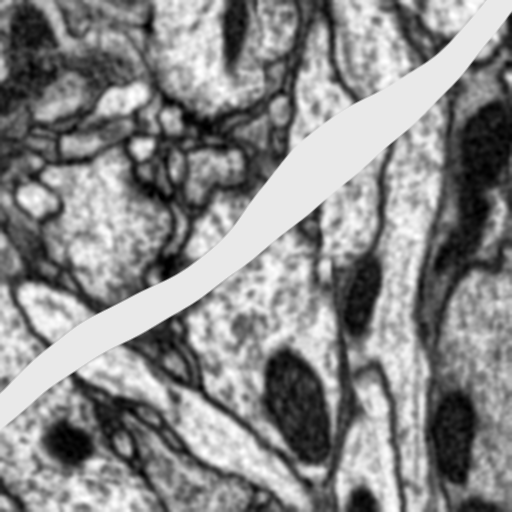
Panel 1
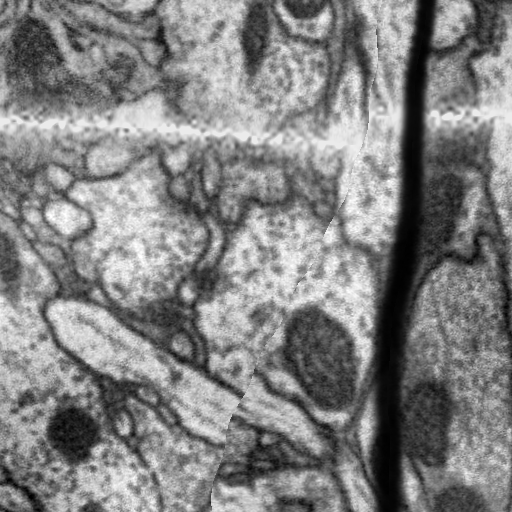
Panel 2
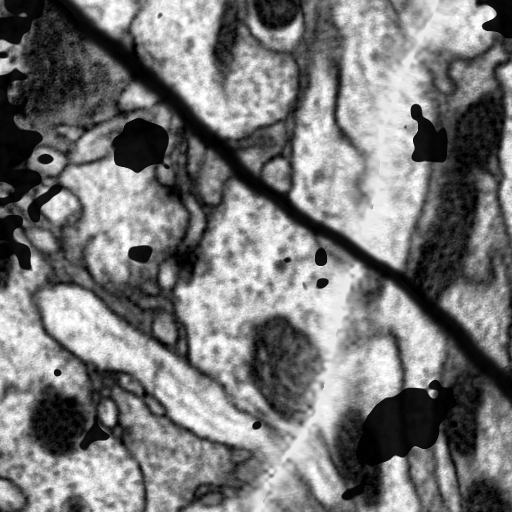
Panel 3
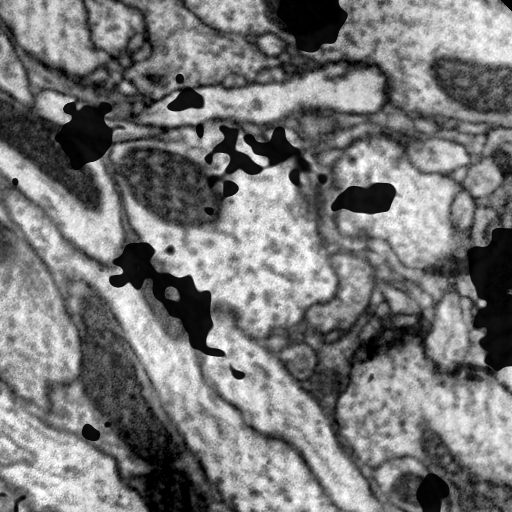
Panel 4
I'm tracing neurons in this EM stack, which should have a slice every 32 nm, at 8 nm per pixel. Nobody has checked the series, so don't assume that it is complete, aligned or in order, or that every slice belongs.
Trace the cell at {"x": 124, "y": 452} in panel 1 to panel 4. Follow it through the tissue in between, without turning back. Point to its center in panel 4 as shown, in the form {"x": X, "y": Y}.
{"x": 268, "y": 43}

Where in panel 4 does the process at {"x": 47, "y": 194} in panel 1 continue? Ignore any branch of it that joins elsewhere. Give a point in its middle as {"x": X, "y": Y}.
{"x": 436, "y": 156}

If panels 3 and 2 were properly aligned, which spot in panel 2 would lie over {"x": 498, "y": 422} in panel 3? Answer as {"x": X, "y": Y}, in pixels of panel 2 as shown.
{"x": 468, "y": 437}

